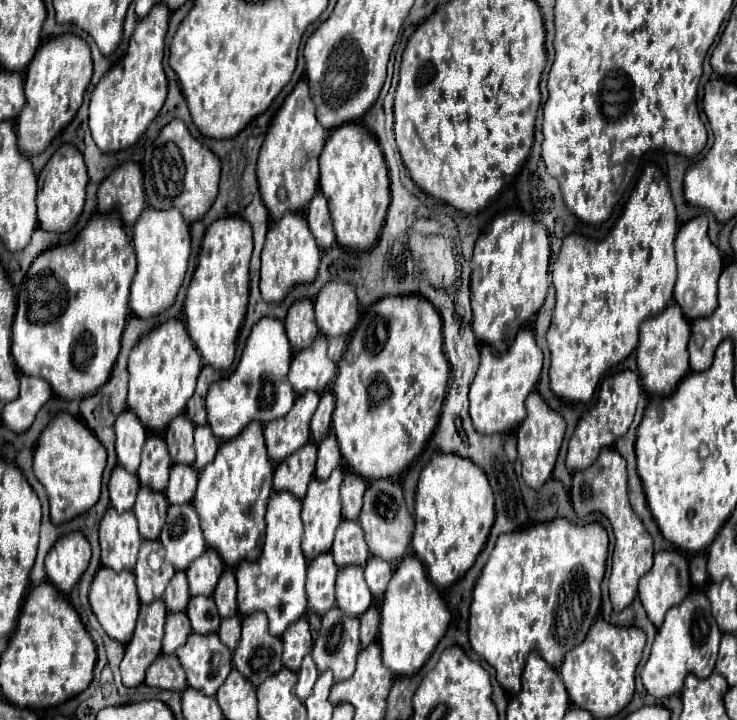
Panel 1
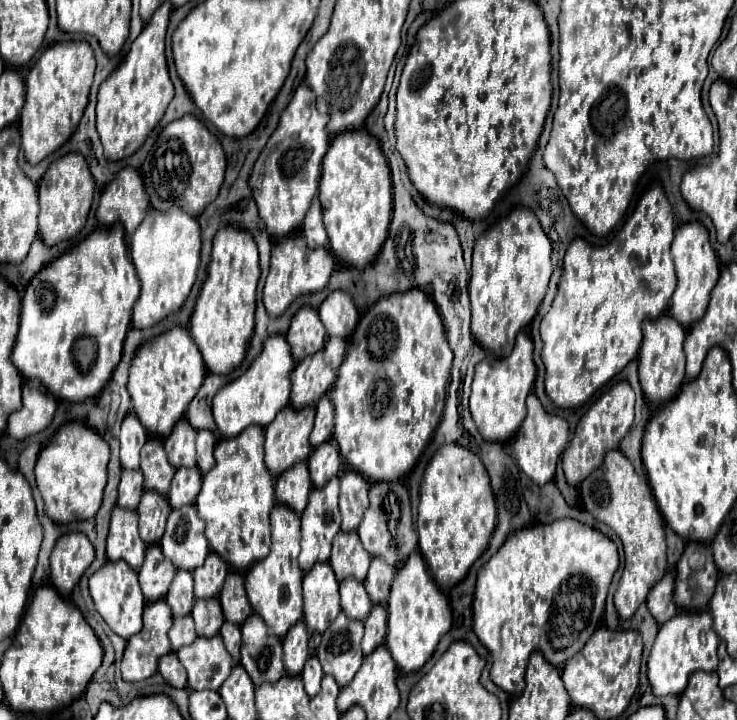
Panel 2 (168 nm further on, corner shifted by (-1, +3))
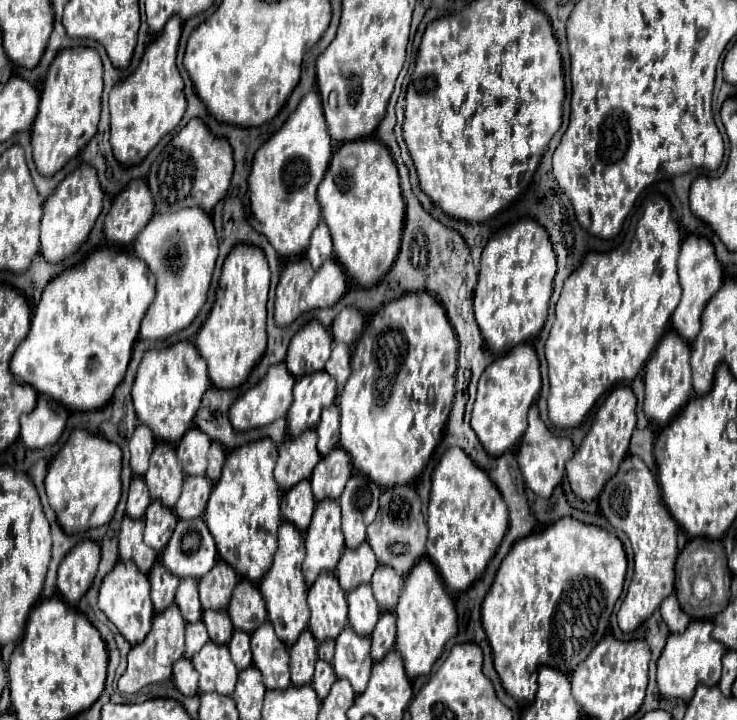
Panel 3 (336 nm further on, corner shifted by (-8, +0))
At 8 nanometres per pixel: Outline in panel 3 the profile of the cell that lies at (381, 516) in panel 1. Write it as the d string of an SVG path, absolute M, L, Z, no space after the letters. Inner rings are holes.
M404 485L404 487L390 487L380 495L380 509L376 519L368 525L368 543L374 549L378 563L390 565L396 569L400 577L404 577L414 563L418 563L424 555L428 537L428 525L420 511L420 497L418 493Z

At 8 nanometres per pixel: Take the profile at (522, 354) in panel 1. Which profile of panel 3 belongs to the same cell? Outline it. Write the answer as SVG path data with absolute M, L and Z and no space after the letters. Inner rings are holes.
M522 343L510 353L498 357L484 373L478 383L478 395L472 409L472 429L476 431L486 453L500 457L514 449L526 431L526 411L534 403L540 391L540 361L532 345Z

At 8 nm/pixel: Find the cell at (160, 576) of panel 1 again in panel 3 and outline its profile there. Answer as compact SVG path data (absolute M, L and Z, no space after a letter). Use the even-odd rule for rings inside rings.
M160 561L152 567L148 579L150 579L150 585L152 585L154 609L156 609L156 613L160 613L174 603L174 595L176 595L176 587L178 587L180 579L170 575L166 571L166 567L162 567Z

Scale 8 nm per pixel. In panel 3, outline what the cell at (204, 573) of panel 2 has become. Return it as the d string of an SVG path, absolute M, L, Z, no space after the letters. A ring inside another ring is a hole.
M218 561L210 575L198 583L200 603L204 609L226 609L232 597L232 591L238 583L238 573L228 565Z

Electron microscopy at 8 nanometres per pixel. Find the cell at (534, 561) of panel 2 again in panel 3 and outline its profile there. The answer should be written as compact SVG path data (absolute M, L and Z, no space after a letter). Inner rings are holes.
M570 517L560 519L542 531L534 531L526 539L514 543L482 603L482 625L492 647L494 667L510 697L532 703L536 697L536 675L540 665L562 673L572 673L590 655L608 631L614 603L624 587L626 565L628 561L622 541L614 533Z

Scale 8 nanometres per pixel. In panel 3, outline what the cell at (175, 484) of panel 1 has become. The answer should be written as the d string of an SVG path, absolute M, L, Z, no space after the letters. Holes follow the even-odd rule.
M186 477L182 485L182 495L176 503L176 515L180 519L196 519L204 513L212 483L206 477Z

